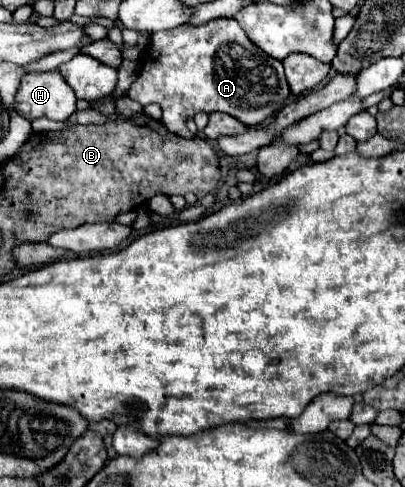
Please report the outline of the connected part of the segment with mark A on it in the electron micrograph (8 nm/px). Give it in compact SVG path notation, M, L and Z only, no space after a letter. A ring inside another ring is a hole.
M220 17L206 25L180 25L154 33L140 73L128 89L128 97L142 107L158 103L164 111L164 125L180 137L190 137L186 129L188 115L222 111L246 127L254 127L286 105L290 89L282 63L266 57L264 51L246 37L238 21ZM254 85L262 85L264 91L256 93Z

